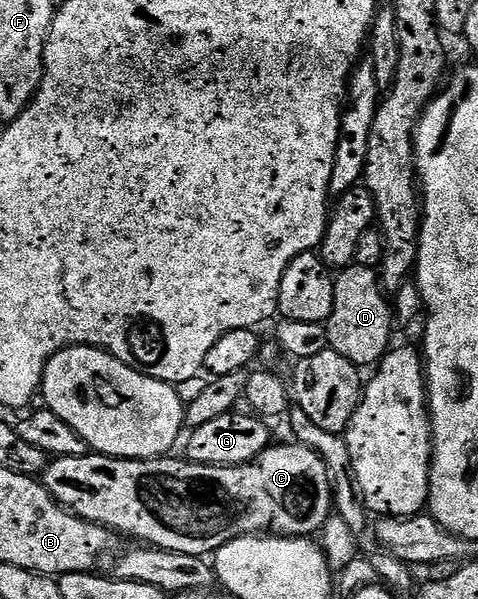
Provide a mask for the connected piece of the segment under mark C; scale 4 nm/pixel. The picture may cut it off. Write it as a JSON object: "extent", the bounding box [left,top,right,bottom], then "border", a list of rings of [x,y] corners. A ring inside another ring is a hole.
{"extent":[41,441,333,556],"border":[[[288,441],[278,447],[266,447],[248,463],[218,467],[208,463],[193,463],[186,458],[114,459],[108,455],[88,453],[79,456],[52,458],[43,470],[41,482],[45,490],[66,511],[72,511],[90,523],[96,523],[132,535],[140,544],[160,551],[210,556],[234,539],[246,535],[270,533],[284,537],[311,537],[322,532],[325,521],[333,514],[331,478],[325,461],[313,449]]]}

